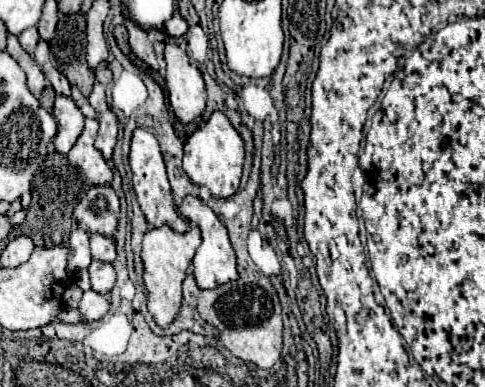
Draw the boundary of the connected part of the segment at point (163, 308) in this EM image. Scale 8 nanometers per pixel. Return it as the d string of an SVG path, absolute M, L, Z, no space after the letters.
M170 226L152 228L146 232L142 242L142 262L144 262L144 286L148 290L148 310L154 316L160 328L168 328L176 314L180 312L182 304L182 282L186 278L186 270L192 264L194 252L202 242L202 234L198 226L192 226L188 232L178 234Z

